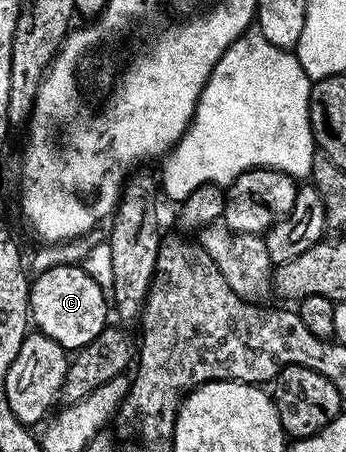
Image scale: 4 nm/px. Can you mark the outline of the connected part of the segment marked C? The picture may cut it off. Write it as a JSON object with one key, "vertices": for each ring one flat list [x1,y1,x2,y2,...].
{"vertices":[[62,263,59,267,50,267,37,276,33,276,30,285,30,319,41,334,52,337,67,352,77,353,96,341,106,326,106,307,108,311,108,295,85,272,81,265,69,267]]}

